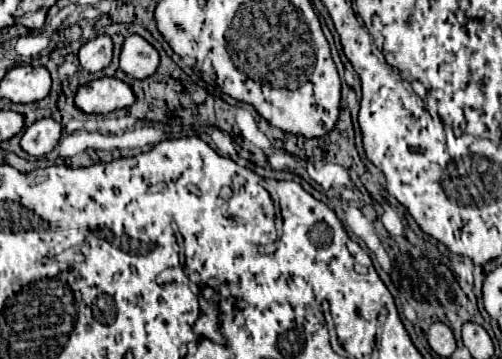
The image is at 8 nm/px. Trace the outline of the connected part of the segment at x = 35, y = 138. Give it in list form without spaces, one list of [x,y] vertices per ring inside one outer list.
[[[41,119],[25,129],[21,137],[21,147],[33,157],[43,157],[59,143],[59,137],[61,125],[53,119]]]

